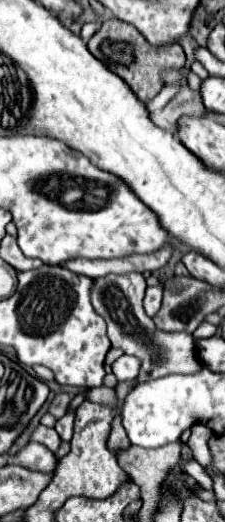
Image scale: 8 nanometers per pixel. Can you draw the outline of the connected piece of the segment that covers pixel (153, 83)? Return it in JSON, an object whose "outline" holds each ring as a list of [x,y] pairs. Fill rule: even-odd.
{"outline":[[[119,19],[105,21],[101,25],[101,29],[91,37],[87,47],[109,71],[119,75],[141,101],[149,101],[161,91],[161,87],[163,87],[161,71],[163,69],[185,67],[185,51],[179,43],[173,43],[171,47],[151,47],[147,43],[147,39],[143,39],[143,35],[139,35],[139,31],[135,27],[131,27],[129,23],[123,23]]]}

